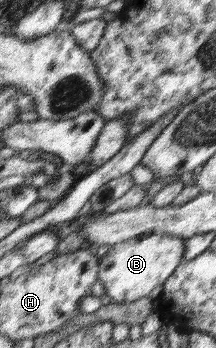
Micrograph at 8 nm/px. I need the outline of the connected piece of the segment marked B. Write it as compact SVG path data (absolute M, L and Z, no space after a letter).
M164 233L144 235L114 246L101 260L100 266L99 278L105 286L106 295L116 303L136 302L150 296L152 290L168 282L180 264L186 261L184 256L188 249L189 238Z

